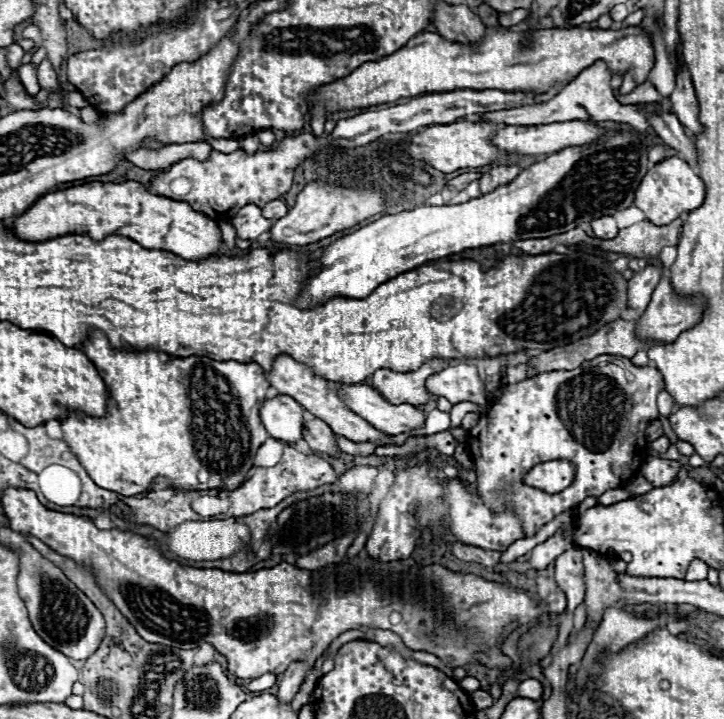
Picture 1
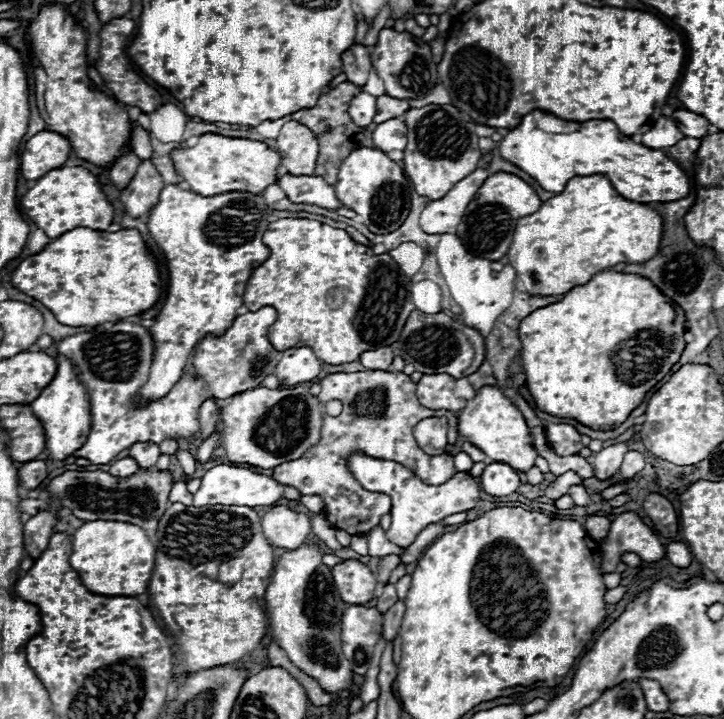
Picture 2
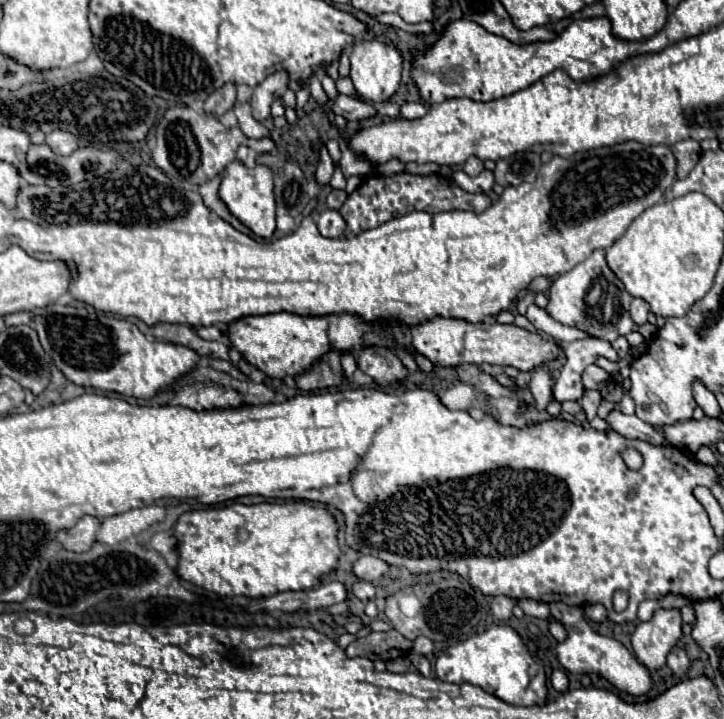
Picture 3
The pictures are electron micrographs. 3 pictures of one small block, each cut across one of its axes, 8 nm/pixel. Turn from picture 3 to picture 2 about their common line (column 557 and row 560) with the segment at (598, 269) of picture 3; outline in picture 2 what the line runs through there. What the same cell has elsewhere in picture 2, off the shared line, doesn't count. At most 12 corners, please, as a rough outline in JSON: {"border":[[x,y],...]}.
{"border":[[284,552],[270,634],[322,690],[354,684],[324,552]]}

